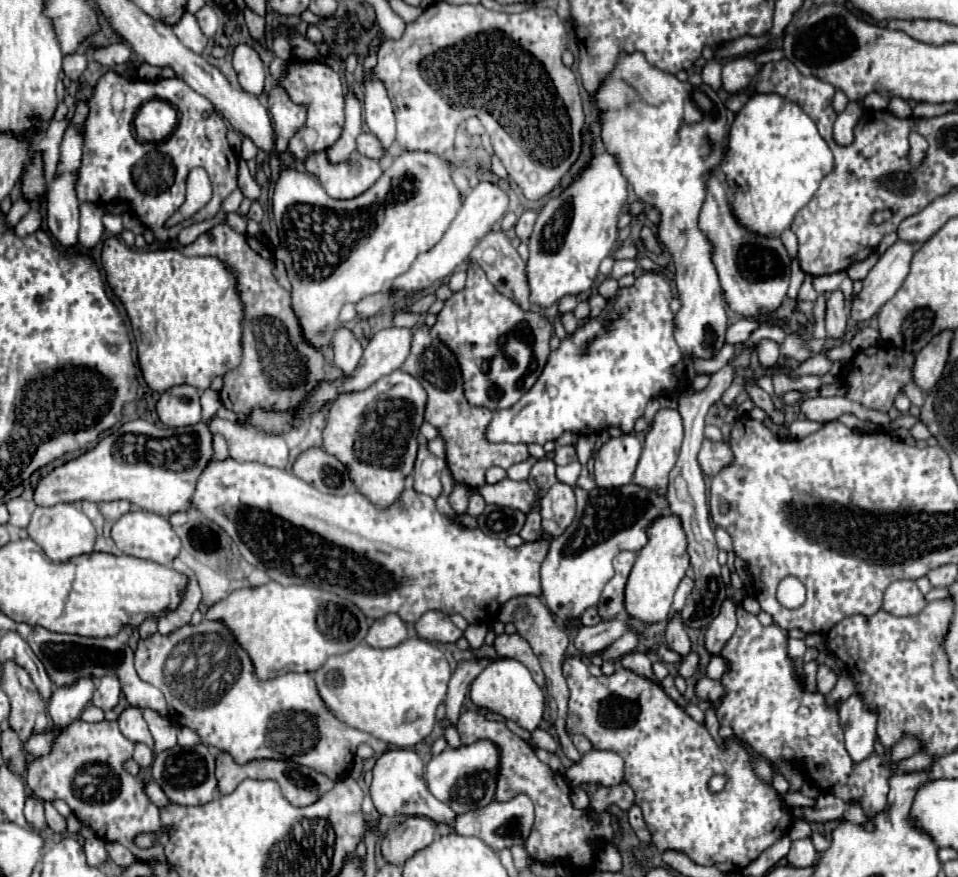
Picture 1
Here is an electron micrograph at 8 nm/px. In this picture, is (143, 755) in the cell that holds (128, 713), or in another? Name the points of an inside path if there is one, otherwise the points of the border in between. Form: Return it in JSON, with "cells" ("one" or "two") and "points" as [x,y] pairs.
{"cells":"two","points":[[135,743],[142,742],[147,744],[149,748],[153,749]]}

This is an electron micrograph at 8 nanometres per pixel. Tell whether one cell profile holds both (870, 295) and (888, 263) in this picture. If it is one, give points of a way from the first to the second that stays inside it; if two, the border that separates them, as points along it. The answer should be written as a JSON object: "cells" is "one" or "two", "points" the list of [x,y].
{"cells":"one","points":[[877,279]]}

